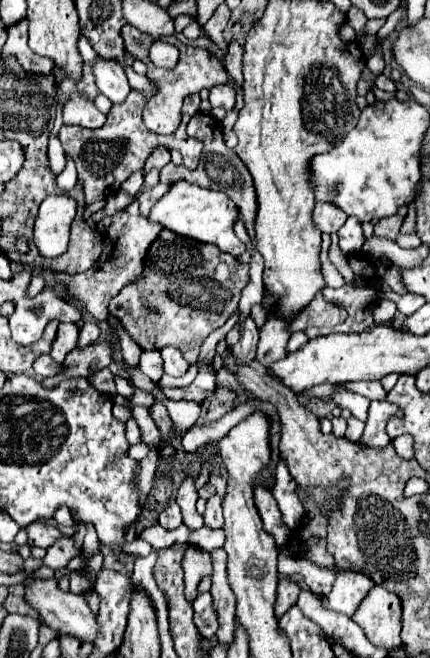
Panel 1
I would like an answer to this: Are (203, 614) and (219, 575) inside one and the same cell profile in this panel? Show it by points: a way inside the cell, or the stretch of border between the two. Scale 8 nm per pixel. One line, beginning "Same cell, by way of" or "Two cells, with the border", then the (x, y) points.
Two cells, with the border (210, 591), (212, 597), (212, 606), (215, 609), (217, 619), (219, 619), (219, 630), (216, 632), (214, 639)

